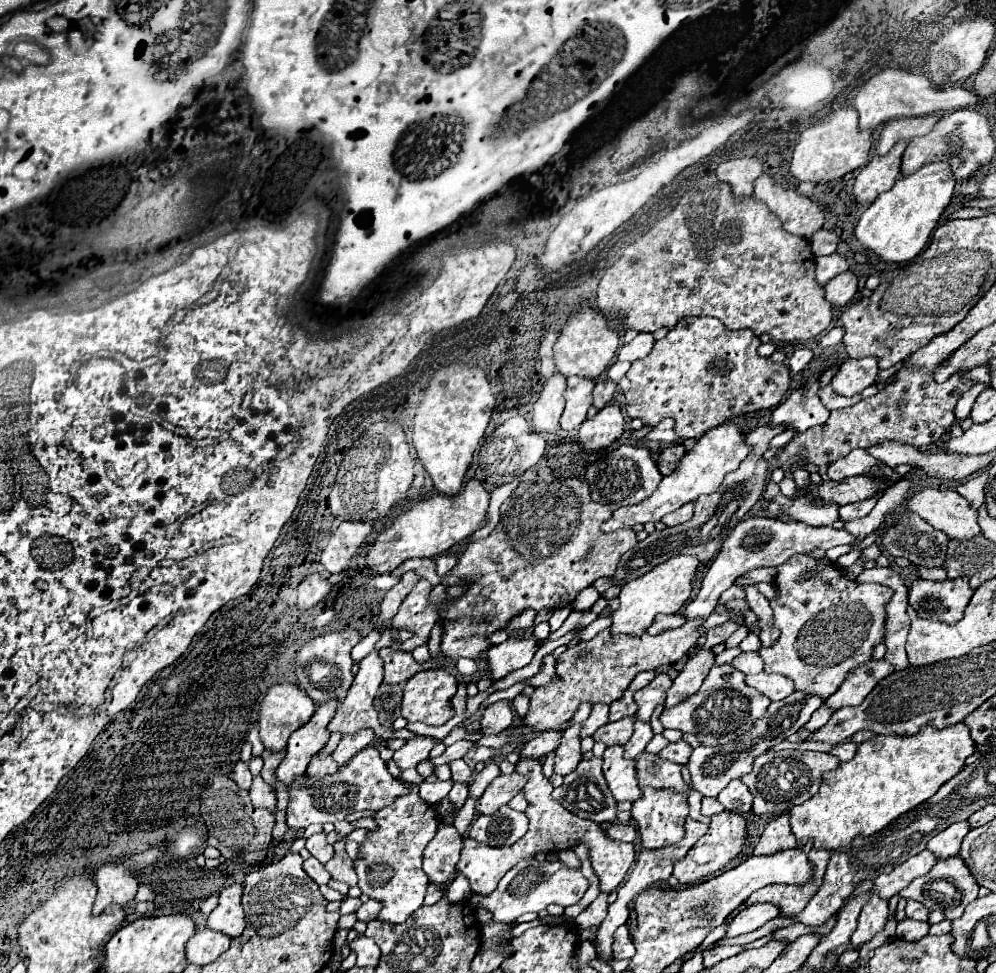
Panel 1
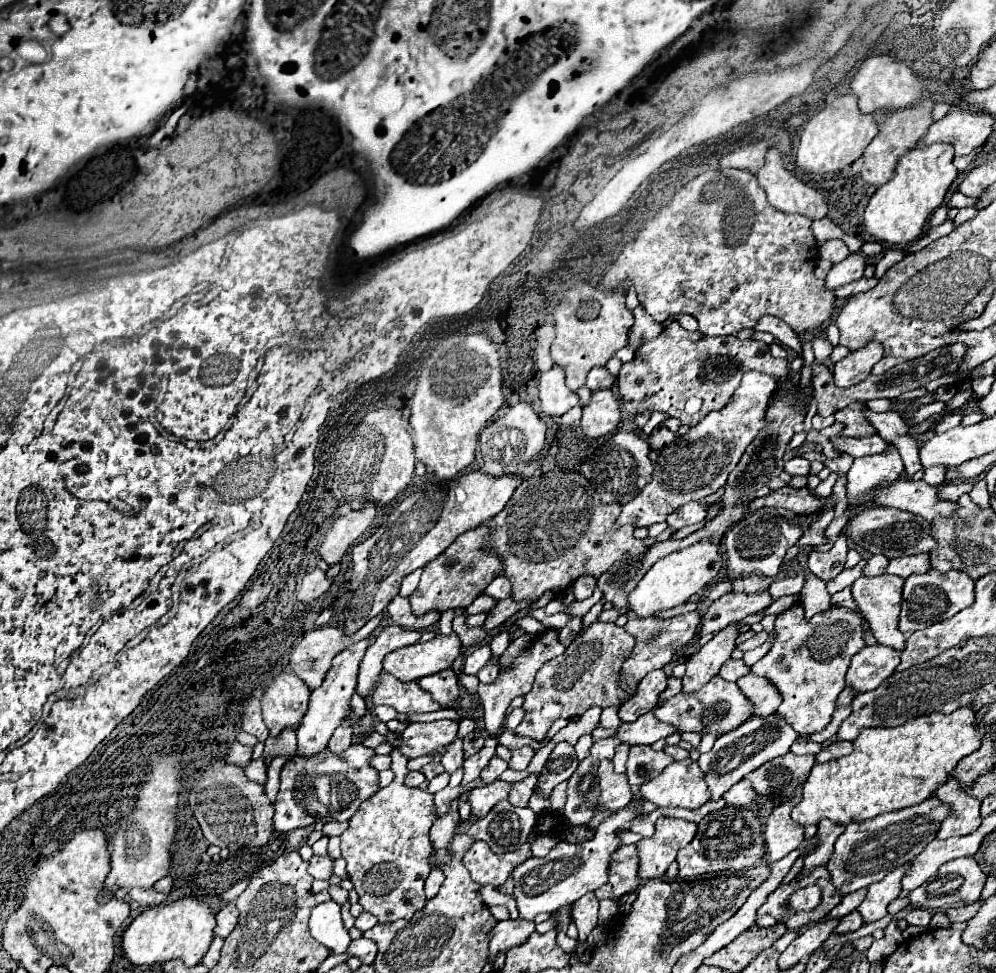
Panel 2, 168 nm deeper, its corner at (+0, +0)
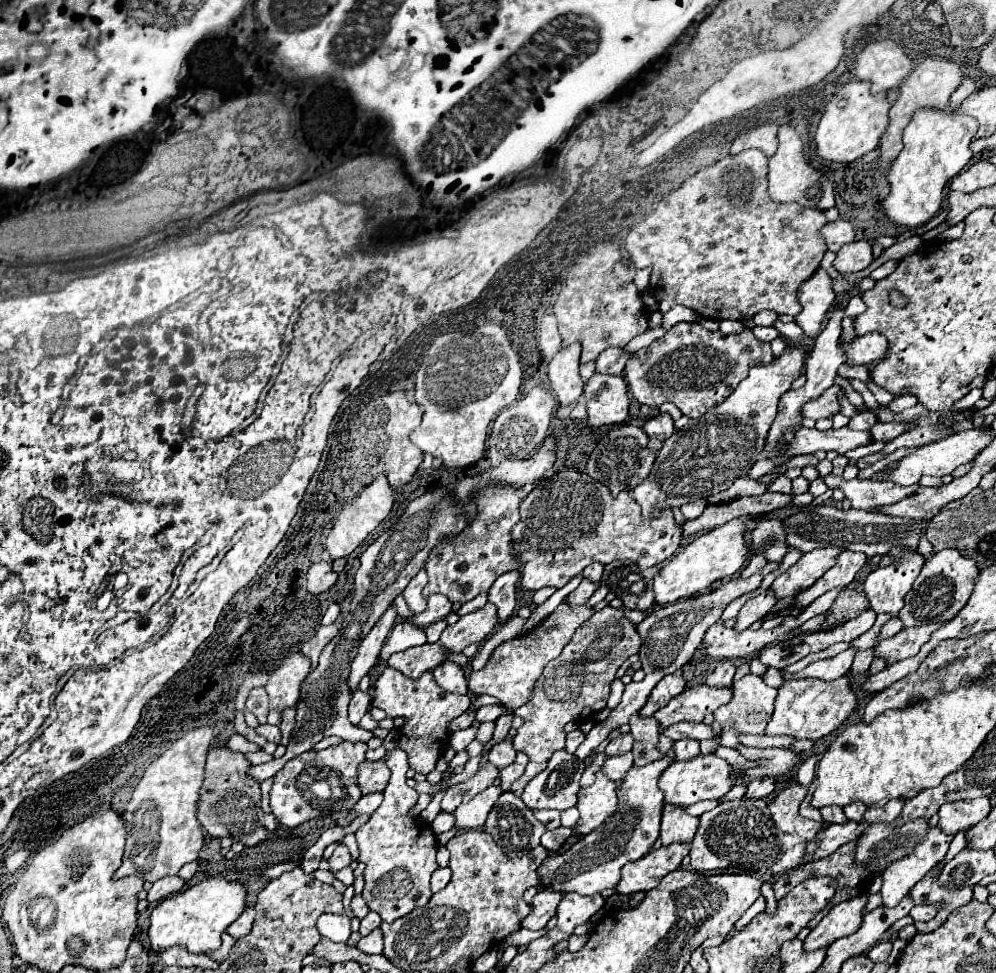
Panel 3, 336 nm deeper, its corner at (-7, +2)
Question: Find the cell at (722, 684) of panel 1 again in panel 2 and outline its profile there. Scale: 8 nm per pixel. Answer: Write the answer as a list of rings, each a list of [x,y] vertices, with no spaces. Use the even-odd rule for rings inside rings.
[[[712,677],[700,691],[694,693],[678,693],[670,697],[664,705],[652,709],[658,721],[668,723],[676,727],[678,733],[682,731],[694,731],[694,733],[712,733],[712,735],[724,735],[728,731],[738,729],[742,723],[746,723],[752,717],[752,701],[740,691],[736,683],[728,683],[722,677]]]

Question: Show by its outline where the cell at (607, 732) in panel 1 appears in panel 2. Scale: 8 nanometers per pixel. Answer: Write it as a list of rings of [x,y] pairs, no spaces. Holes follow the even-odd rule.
[[[648,711],[632,723],[620,723],[616,737],[628,745],[652,745],[658,739],[666,739],[670,733],[676,733],[676,729],[660,723],[652,711]]]

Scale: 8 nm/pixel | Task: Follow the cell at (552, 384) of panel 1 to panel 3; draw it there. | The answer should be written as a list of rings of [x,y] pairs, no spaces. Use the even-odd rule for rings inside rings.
[[[579,343],[563,347],[549,363],[549,381],[559,405],[571,405],[583,395],[583,379],[579,375]]]

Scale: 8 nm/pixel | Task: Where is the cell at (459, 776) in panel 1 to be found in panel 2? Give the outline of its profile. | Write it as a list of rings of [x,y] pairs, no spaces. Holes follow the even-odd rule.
[[[458,737],[452,745],[450,745],[450,749],[442,755],[442,761],[440,761],[442,765],[444,765],[444,769],[448,771],[448,773],[454,773],[456,769],[460,769],[462,767],[462,763],[464,763],[464,753],[462,753],[462,739]]]

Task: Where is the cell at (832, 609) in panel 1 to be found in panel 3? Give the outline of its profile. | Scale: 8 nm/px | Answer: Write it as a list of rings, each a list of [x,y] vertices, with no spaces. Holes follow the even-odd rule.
[[[849,677],[837,681],[821,681],[821,679],[799,679],[799,681],[783,681],[779,687],[779,695],[775,699],[775,711],[771,721],[767,723],[767,735],[787,735],[793,739],[821,739],[835,731],[855,709],[857,699],[851,693]]]

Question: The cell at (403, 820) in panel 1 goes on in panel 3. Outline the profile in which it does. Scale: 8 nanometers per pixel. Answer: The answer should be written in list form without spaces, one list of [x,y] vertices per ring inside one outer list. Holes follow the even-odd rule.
[[[391,731],[385,741],[387,749],[387,765],[391,769],[391,781],[385,789],[385,799],[381,807],[371,815],[371,819],[359,827],[355,833],[359,843],[359,861],[367,867],[363,871],[365,889],[363,897],[371,911],[377,911],[385,923],[393,923],[395,919],[411,913],[415,907],[427,905],[431,899],[429,879],[431,873],[439,867],[435,861],[437,839],[431,827],[427,827],[419,817],[409,817],[407,813],[417,803],[417,791],[411,789],[405,781],[405,773],[409,769],[407,755],[395,747],[395,731]]]

